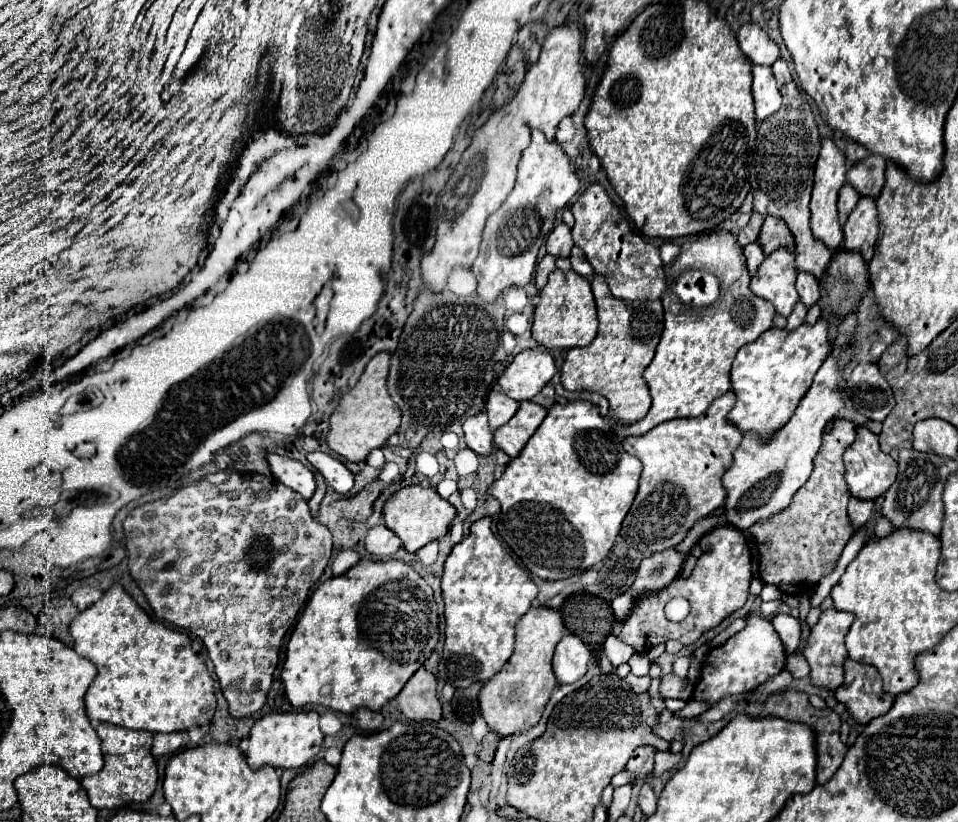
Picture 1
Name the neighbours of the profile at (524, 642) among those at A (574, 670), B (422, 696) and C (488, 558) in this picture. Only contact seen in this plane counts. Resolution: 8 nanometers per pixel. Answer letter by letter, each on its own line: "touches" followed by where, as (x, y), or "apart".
A: touches (552, 658)
B: apart
C: touches (514, 643)

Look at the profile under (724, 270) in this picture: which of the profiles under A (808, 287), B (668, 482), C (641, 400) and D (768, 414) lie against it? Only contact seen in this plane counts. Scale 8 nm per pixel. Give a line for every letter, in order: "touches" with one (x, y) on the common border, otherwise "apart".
A: apart
B: touches (677, 417)
C: touches (645, 378)
D: touches (738, 350)

